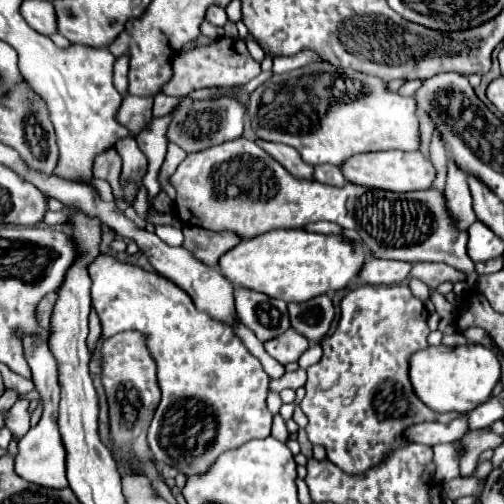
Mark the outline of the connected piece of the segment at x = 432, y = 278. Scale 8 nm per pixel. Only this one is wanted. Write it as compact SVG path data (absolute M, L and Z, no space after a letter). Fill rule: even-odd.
M415 262L413 270L411 270L411 276L423 280L433 290L445 280L451 280L451 282L465 280L465 274L457 272L455 268L451 268L447 264L439 264L439 262Z

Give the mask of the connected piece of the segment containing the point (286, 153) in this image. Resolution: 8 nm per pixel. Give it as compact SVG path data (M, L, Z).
M257 140L257 144L261 144L261 148L265 148L265 152L269 152L293 176L303 178L303 180L315 180L313 166L305 164L293 148L287 148L285 144L269 144L269 142L261 142L261 140Z

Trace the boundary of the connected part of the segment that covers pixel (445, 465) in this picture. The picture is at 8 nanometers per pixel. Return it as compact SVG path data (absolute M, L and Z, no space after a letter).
M439 444L433 448L435 452L435 482L445 484L459 476L459 458L457 458L457 444Z

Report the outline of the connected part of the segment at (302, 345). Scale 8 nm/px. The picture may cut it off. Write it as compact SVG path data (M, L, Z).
M295 330L285 332L285 336L277 336L277 340L265 342L265 350L269 352L269 356L273 356L283 366L289 362L297 362L307 348L309 348L309 340L305 340L305 336L301 336Z

